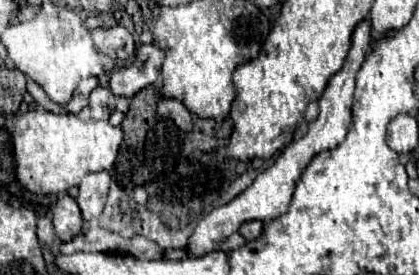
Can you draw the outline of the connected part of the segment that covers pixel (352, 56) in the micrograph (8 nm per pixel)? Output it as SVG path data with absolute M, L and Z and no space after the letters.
M365 18L353 30L351 48L349 48L343 68L329 78L329 84L327 84L323 96L319 98L321 112L319 112L317 120L309 122L307 134L301 140L293 140L287 148L284 148L280 152L279 158L275 160L275 164L271 168L267 168L265 172L259 173L247 190L243 190L239 196L235 196L229 204L219 206L201 218L201 222L197 224L197 228L193 230L193 234L187 242L187 252L191 256L203 256L203 254L217 250L233 232L239 230L239 226L243 222L249 222L249 220L267 222L267 220L279 218L281 214L287 212L289 202L293 198L295 184L297 184L301 172L305 170L305 166L311 162L311 158L323 150L331 150L331 148L339 146L345 140L345 134L351 126L351 102L353 102L353 92L355 92L355 76L365 60L365 54L371 48L371 42L373 42L371 22L369 22L369 18Z

